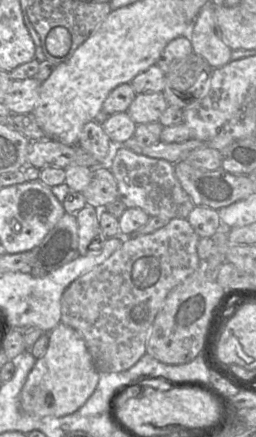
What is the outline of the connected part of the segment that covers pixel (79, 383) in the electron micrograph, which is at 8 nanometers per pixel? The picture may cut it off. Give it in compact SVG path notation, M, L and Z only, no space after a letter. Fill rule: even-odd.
M60 322L49 332L45 354L36 359L21 389L20 410L35 417L61 417L78 410L93 394L100 378L82 335Z

